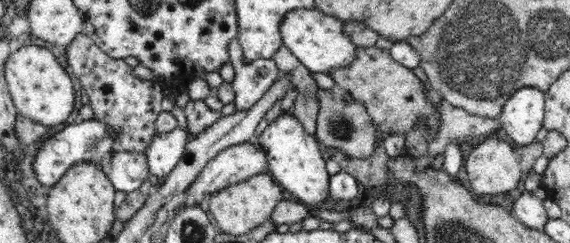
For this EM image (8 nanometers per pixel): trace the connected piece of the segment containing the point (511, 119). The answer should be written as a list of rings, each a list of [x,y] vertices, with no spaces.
[[[538,87],[518,89],[504,105],[500,123],[506,139],[526,147],[534,143],[536,133],[544,127],[546,117],[546,93]]]

